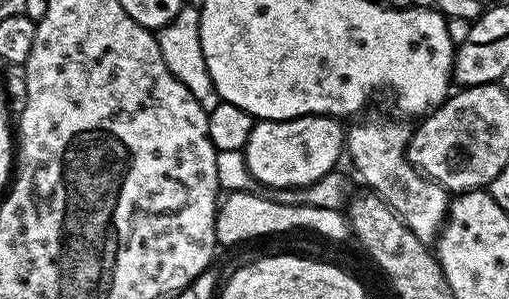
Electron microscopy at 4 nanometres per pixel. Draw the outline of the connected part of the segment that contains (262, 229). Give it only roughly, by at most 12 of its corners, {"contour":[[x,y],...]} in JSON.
{"contour":[[253,190],[228,193],[215,218],[218,245],[299,228],[339,242],[341,210],[291,205]]}

